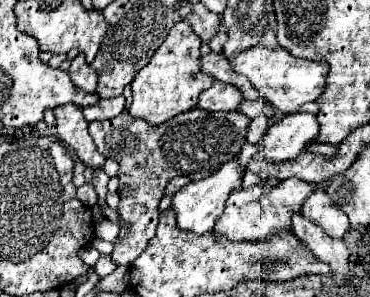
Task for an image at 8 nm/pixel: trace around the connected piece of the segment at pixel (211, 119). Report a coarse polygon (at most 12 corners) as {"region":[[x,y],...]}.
{"region":[[127,112],[89,122],[119,164],[111,258],[133,264],[159,222],[165,184],[211,176],[241,152],[241,112],[177,114],[159,126]]}

